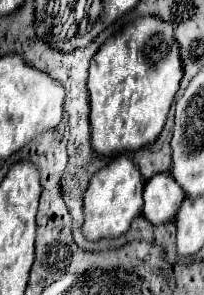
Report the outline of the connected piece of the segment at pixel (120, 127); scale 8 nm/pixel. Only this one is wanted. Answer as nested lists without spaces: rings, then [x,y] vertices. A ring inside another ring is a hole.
[[[141,16],[123,32],[111,36],[91,60],[91,148],[97,156],[135,152],[155,142],[179,90],[183,66],[169,22]]]

